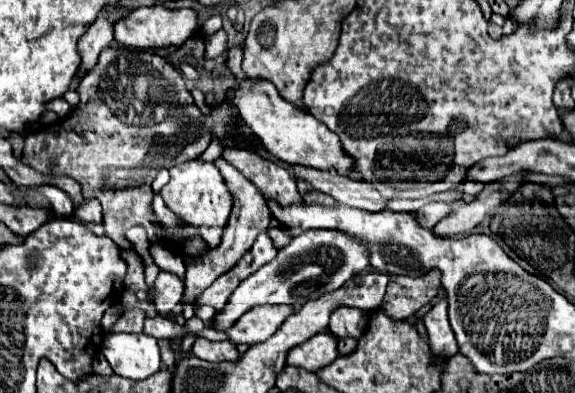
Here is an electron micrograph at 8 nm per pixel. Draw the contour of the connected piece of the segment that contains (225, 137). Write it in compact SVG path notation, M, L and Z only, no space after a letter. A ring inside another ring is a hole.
M127 48L103 50L99 54L99 62L81 80L81 86L77 88L77 92L81 96L81 102L79 106L75 106L75 124L69 120L69 126L67 124L45 126L47 130L35 132L25 138L25 142L31 142L25 146L25 150L33 150L33 162L29 164L39 172L53 172L53 170L65 172L67 176L75 178L81 184L85 198L97 196L103 204L105 228L111 232L111 238L127 252L133 252L133 246L125 238L123 230L137 226L137 224L151 228L157 222L155 214L151 214L151 182L155 180L161 168L165 166L171 168L191 158L199 158L207 150L207 146L213 142L213 138L217 138L225 148L227 146L235 146L235 148L259 146L257 138L245 138L243 134L239 134L237 130L239 114L235 106L231 106L231 102L227 100L219 102L219 106L215 106L213 112L205 116L193 102L191 92L185 88L183 76L163 56L155 52L127 50Z

